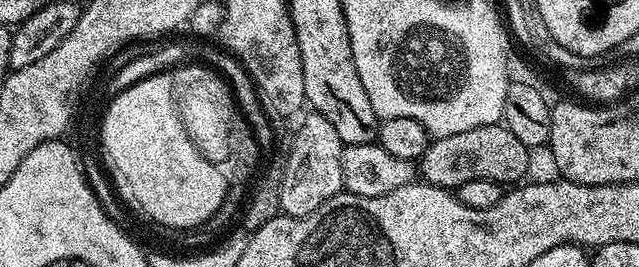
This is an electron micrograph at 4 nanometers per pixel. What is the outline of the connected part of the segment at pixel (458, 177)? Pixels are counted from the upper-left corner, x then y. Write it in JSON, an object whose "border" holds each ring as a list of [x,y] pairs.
{"border":[[[493,122],[484,128],[468,128],[468,132],[456,132],[456,136],[434,138],[421,156],[420,178],[432,186],[443,188],[456,188],[460,184],[468,184],[468,180],[518,184],[527,177],[525,174],[530,170],[530,154],[531,147],[520,144],[520,140],[512,136],[505,124]]]}

